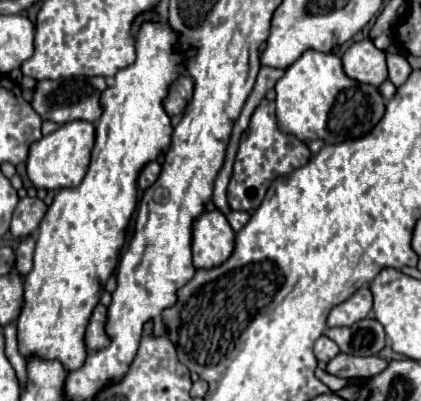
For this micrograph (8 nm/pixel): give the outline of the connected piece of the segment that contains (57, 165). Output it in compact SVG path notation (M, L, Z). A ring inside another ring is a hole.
M66 122L56 132L42 136L30 146L28 160L26 160L26 174L36 188L46 190L60 190L78 186L88 170L90 152L94 146L94 126L90 122Z

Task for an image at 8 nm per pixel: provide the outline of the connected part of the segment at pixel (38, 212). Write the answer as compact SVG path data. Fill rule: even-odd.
M22 198L14 210L12 216L12 224L10 224L10 232L14 238L26 238L30 234L34 234L34 230L38 228L40 220L46 214L46 204L40 198Z

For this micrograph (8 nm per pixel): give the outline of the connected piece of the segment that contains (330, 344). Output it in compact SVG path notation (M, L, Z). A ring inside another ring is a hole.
M320 336L320 338L316 340L316 344L314 344L314 354L316 354L316 358L322 360L322 362L332 360L338 352L340 352L340 348L338 348L336 342L330 340L328 336Z

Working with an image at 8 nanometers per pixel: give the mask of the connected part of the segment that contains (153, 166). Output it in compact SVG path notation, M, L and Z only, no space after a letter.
M150 162L150 164L142 170L142 174L140 174L140 178L138 178L138 186L140 186L142 190L146 190L148 186L152 186L152 182L156 182L158 174L160 174L160 164L158 164L158 162Z

